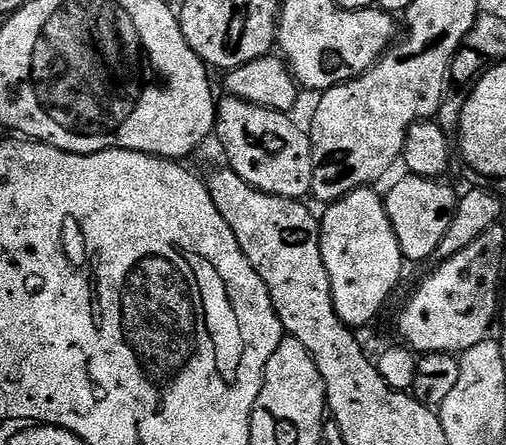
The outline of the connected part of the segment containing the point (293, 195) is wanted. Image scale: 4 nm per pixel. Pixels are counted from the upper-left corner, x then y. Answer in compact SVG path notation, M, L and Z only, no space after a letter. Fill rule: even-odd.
M227 96L220 99L216 107L214 135L219 136L219 144L227 155L226 163L231 171L246 184L286 200L303 200L310 193L313 182L313 150L310 135L304 129L302 132L291 118L288 113L274 112L271 108L262 108L247 100L238 100L236 96Z

